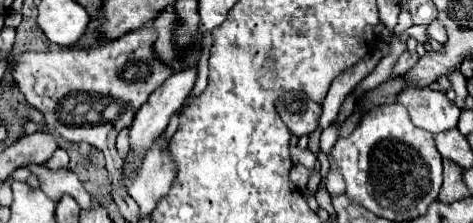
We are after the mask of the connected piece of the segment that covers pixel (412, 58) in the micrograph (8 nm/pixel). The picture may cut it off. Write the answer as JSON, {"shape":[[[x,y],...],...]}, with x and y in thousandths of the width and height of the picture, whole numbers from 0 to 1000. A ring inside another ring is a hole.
{"shape":[[[856,224],[856,233],[848,242],[848,260],[839,269],[839,287],[831,296],[831,341],[827,341],[827,350],[852,341],[865,305],[873,305],[873,287],[882,287],[882,269],[886,269],[882,233],[865,233],[865,224]]]}

